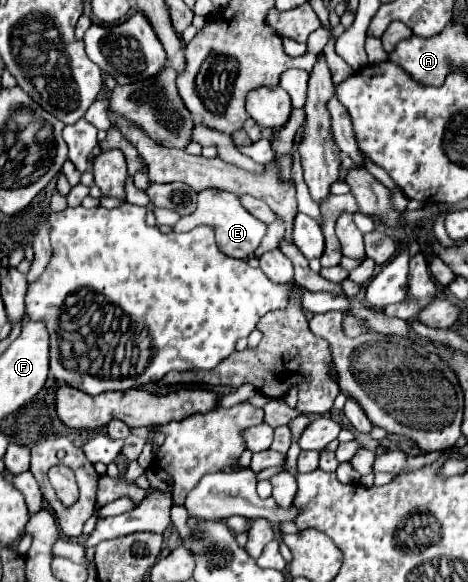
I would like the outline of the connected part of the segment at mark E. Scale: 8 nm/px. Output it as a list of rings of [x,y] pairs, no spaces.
[[[205,189],[199,193],[199,205],[197,205],[197,211],[193,215],[187,215],[187,217],[181,217],[171,229],[175,233],[183,233],[183,231],[189,231],[197,225],[209,225],[215,229],[215,235],[217,235],[217,245],[223,253],[231,255],[231,257],[239,257],[239,259],[247,259],[249,255],[255,253],[255,249],[259,247],[265,231],[267,231],[267,225],[263,225],[259,219],[251,217],[251,213],[247,213],[247,209],[243,209],[239,197],[235,193],[229,193],[229,191],[221,191],[221,189]]]

